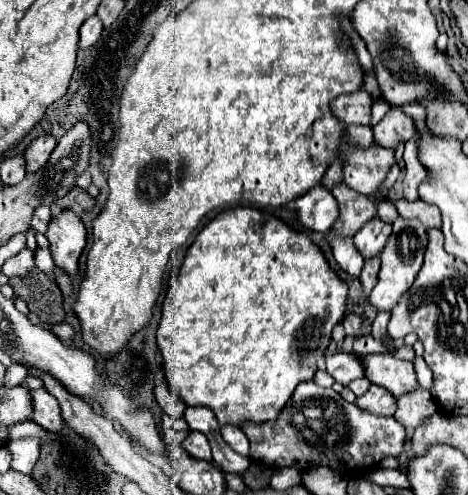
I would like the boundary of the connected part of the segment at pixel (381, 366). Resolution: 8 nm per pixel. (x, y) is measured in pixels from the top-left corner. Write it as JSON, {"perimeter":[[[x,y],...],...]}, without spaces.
{"perimeter":[[[362,355],[366,361],[366,379],[392,391],[394,397],[412,393],[418,387],[412,361],[402,361],[392,355]]]}

